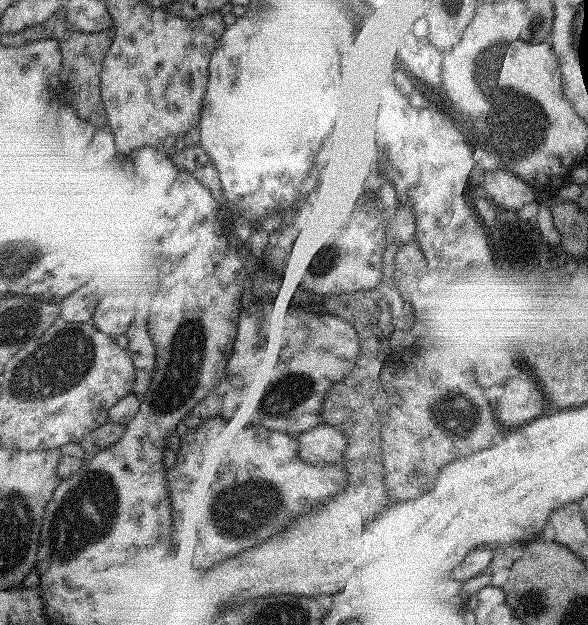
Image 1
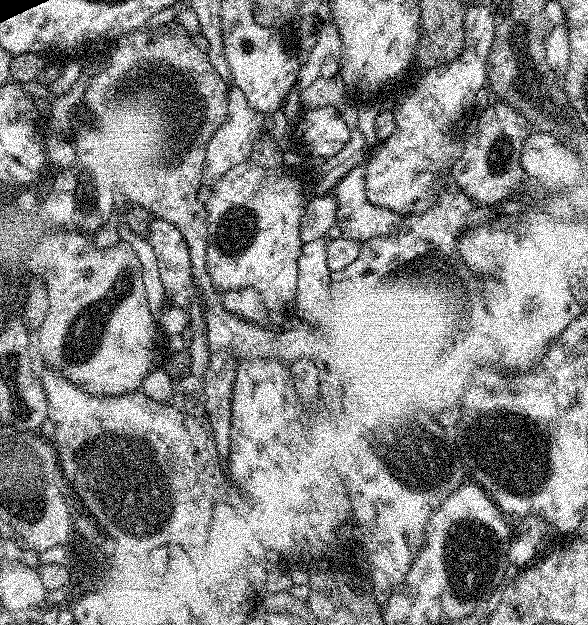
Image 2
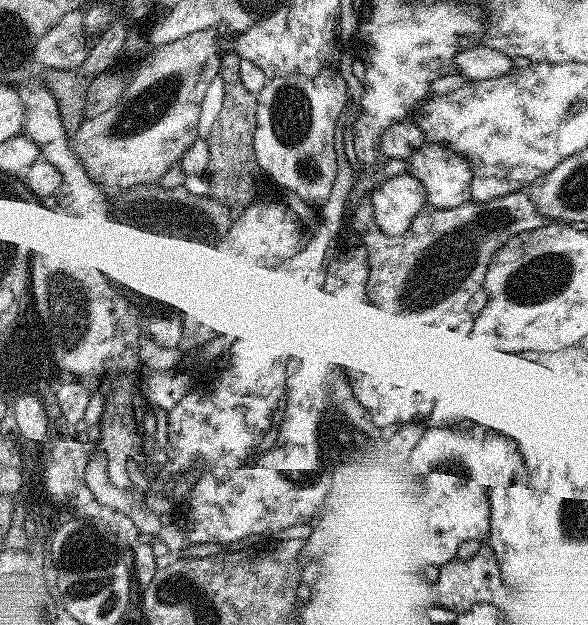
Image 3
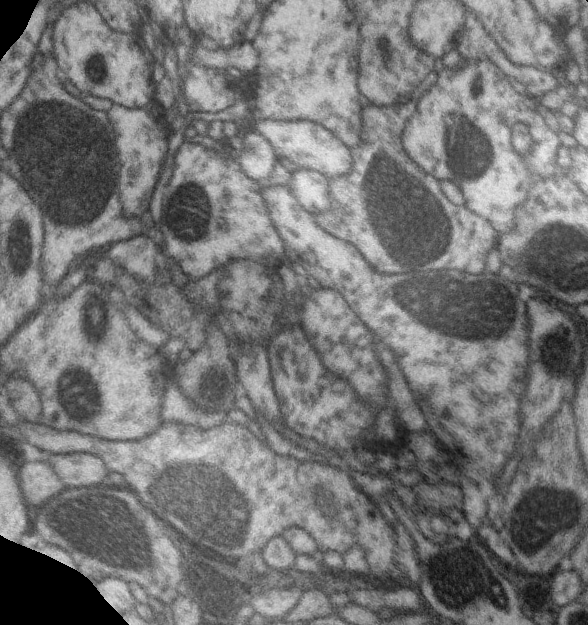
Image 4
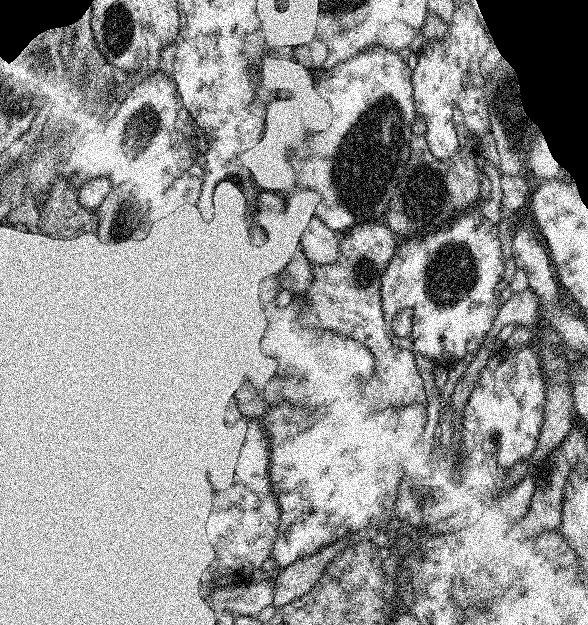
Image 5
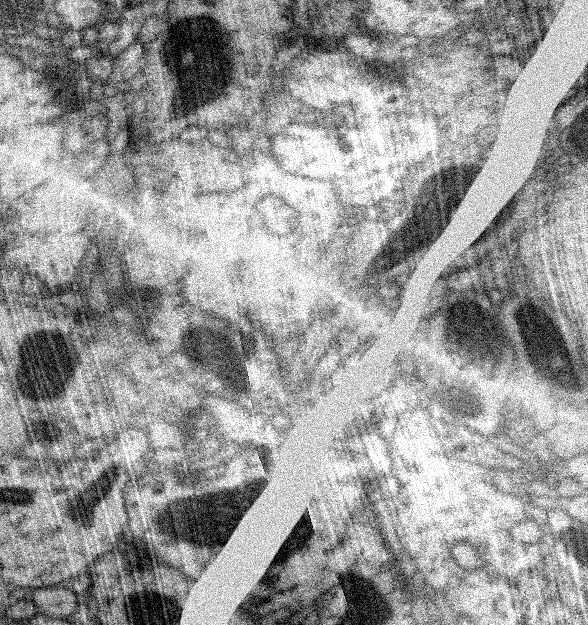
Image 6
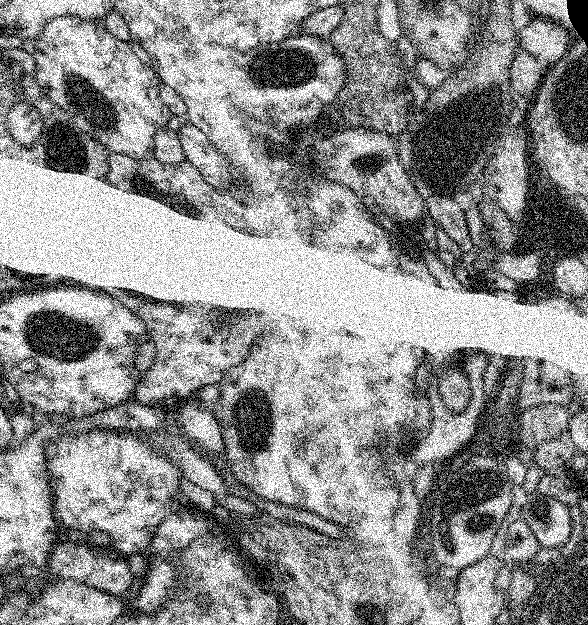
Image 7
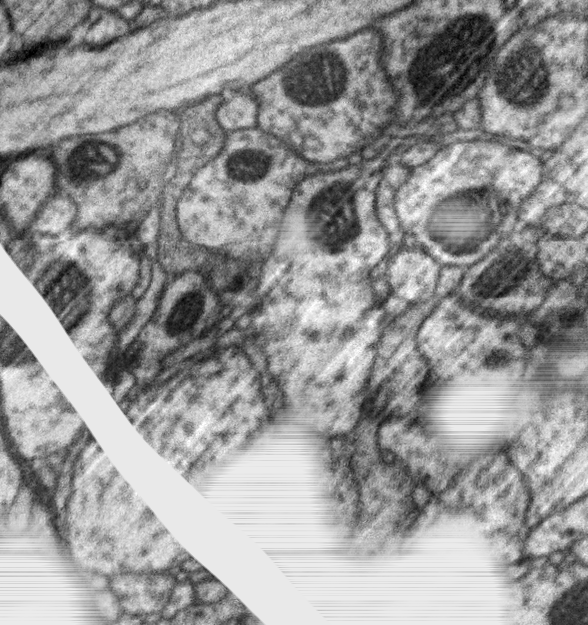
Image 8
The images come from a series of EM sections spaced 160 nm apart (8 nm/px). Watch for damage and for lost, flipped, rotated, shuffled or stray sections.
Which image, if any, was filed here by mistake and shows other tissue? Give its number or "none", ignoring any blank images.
6

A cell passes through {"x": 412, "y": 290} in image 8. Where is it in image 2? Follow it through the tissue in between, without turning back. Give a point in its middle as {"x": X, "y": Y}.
{"x": 362, "y": 224}

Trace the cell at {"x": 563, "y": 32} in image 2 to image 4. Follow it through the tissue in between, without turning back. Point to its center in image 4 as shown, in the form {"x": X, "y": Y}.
{"x": 509, "y": 19}

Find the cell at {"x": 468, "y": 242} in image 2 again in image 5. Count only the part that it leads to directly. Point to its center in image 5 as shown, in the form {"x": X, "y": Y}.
{"x": 447, "y": 278}

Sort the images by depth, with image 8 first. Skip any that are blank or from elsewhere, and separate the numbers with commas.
8, 1, 5, 7, 3, 4, 2

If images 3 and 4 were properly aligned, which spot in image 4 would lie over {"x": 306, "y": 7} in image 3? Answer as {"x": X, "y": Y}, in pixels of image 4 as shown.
{"x": 133, "y": 144}

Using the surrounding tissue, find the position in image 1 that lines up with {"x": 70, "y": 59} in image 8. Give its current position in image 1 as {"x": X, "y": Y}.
{"x": 500, "y": 531}

